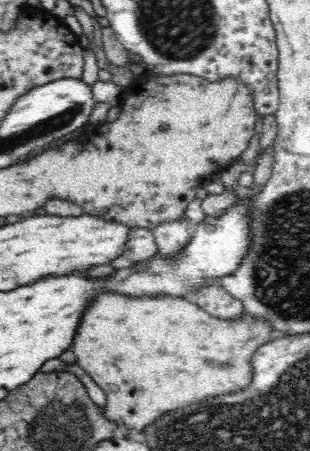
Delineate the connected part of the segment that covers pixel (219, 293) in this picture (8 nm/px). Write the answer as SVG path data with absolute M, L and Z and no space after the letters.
M220 286L200 290L197 305L218 319L240 319L244 315L242 303L232 299L232 295Z

